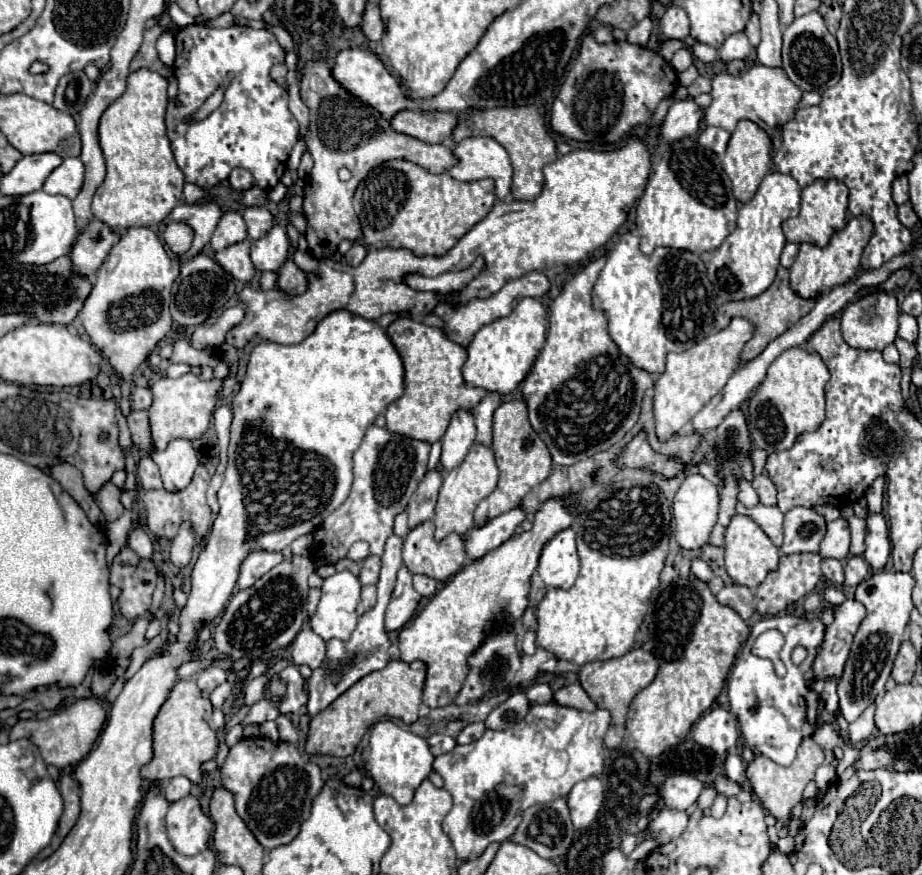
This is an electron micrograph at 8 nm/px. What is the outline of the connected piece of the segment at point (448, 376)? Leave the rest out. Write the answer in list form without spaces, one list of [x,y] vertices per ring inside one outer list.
[[[399,316],[391,322],[387,334],[405,366],[405,392],[401,398],[387,406],[387,430],[433,444],[441,440],[443,432],[447,430],[451,412],[461,408],[475,408],[483,400],[485,390],[469,388],[465,384],[461,366],[463,360],[467,360],[467,350],[447,340],[443,330],[417,322],[409,316]]]

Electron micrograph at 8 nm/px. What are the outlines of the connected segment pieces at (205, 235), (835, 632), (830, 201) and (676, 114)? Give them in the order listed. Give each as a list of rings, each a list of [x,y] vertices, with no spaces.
[[[203,202],[203,204],[195,204],[195,206],[189,206],[189,204],[179,204],[171,210],[171,214],[159,224],[159,232],[165,230],[165,222],[185,222],[193,228],[195,236],[193,236],[193,244],[191,248],[181,256],[185,260],[197,256],[203,246],[209,244],[211,240],[211,234],[217,226],[221,218],[221,210],[215,202]]]
[[[853,598],[845,600],[841,606],[835,608],[835,620],[831,626],[827,626],[821,652],[817,654],[811,668],[815,680],[833,678],[835,682],[839,682],[853,644],[853,636],[863,618],[865,608]]]
[[[815,180],[801,192],[801,212],[797,218],[789,218],[782,224],[782,230],[789,242],[801,244],[809,242],[819,248],[825,248],[831,236],[845,228],[847,224],[847,186],[839,180]]]
[[[693,98],[681,100],[671,104],[659,132],[659,142],[671,142],[681,140],[699,130],[703,118],[703,110],[693,102]]]

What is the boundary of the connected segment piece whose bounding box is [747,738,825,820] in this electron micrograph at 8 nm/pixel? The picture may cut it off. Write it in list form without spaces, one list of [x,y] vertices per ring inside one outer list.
[[[803,738],[797,748],[797,758],[793,760],[791,766],[779,766],[765,756],[757,756],[747,766],[747,778],[751,782],[753,792],[761,800],[761,804],[767,808],[767,812],[773,814],[777,820],[787,820],[791,810],[801,802],[801,794],[805,786],[815,778],[815,770],[823,764],[823,760],[825,760],[825,754],[821,746],[817,746],[811,738]]]

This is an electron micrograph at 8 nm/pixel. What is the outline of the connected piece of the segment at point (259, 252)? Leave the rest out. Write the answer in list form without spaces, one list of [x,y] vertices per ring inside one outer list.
[[[273,226],[263,238],[251,242],[251,262],[259,272],[263,270],[277,272],[287,258],[289,258],[289,236],[281,226]]]

